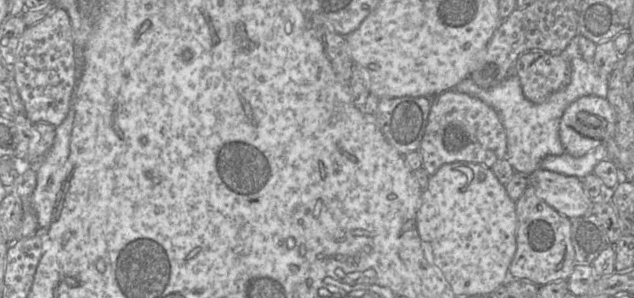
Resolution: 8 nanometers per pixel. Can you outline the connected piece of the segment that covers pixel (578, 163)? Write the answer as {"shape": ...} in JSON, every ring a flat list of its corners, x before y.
{"shape":[[606,143,590,150,581,157,573,157,566,152,561,155,548,155,540,163,542,169,561,173,567,176,576,176,583,179,593,173,594,167,608,158]]}

